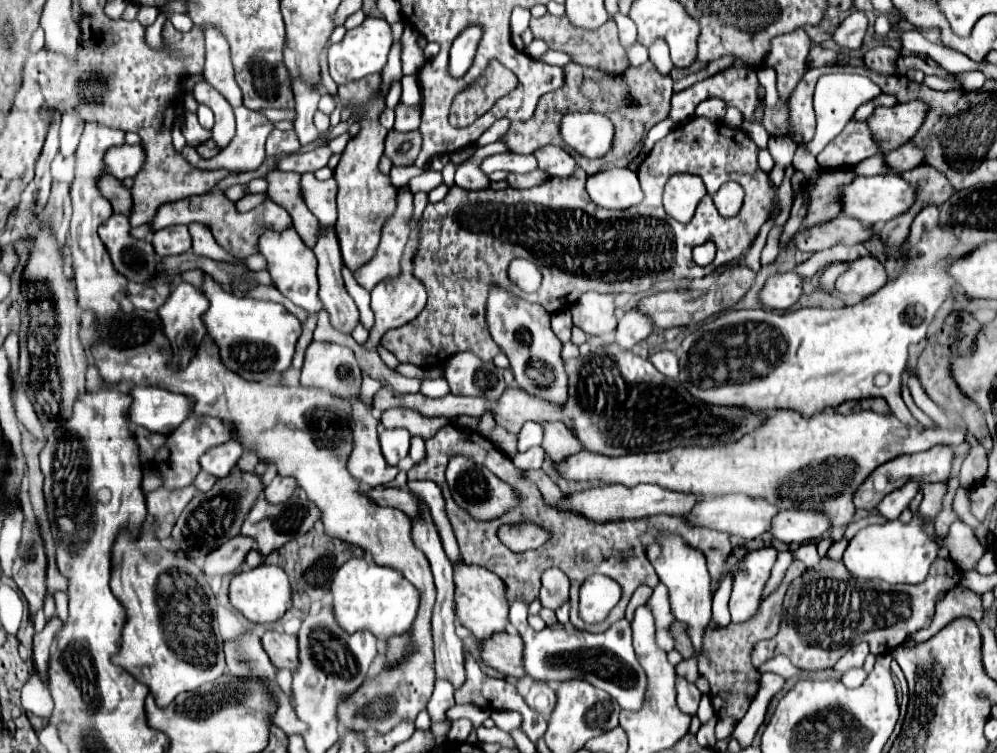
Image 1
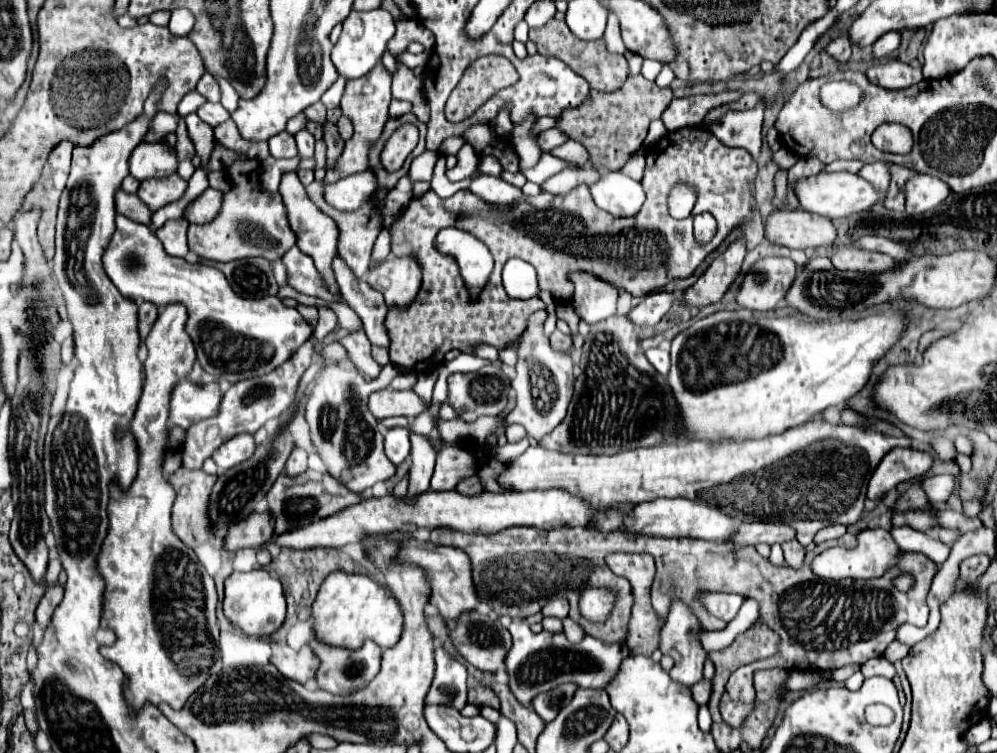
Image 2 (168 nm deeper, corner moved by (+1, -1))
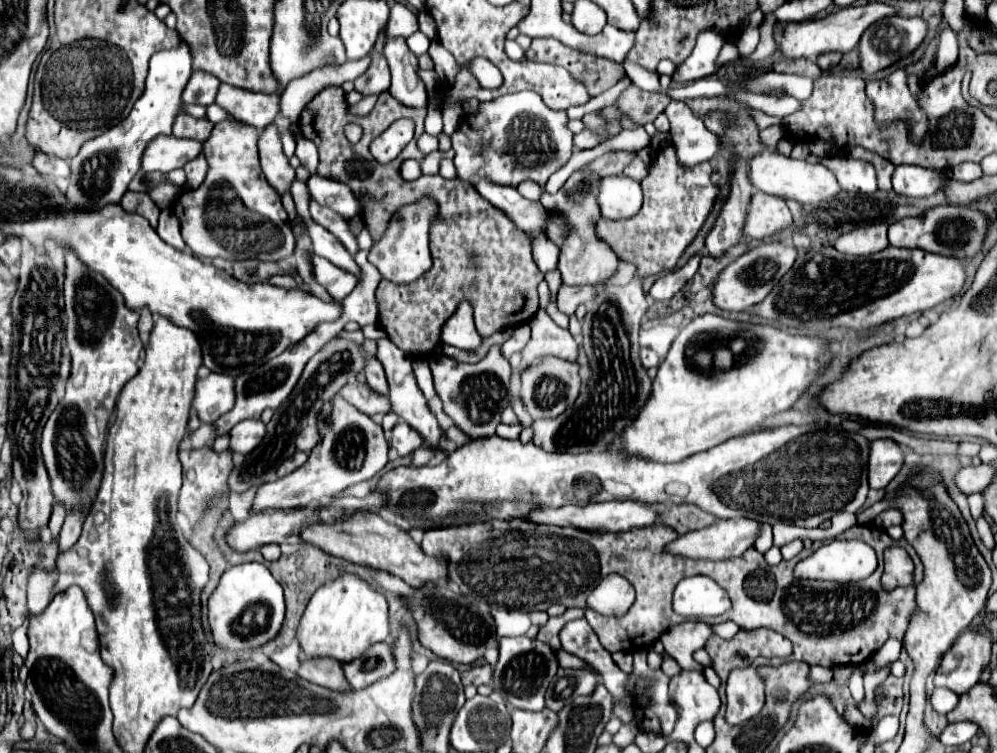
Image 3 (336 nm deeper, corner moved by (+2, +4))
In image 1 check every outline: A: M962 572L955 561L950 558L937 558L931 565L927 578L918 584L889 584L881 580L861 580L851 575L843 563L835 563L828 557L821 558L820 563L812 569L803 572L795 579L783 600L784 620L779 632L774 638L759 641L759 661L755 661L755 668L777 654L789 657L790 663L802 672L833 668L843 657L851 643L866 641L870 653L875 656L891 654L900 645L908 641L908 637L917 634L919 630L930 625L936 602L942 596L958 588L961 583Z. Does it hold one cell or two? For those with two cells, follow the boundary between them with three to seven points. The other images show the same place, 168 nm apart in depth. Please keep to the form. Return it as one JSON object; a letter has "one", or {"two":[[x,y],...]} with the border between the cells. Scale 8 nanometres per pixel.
{"A":"one"}

